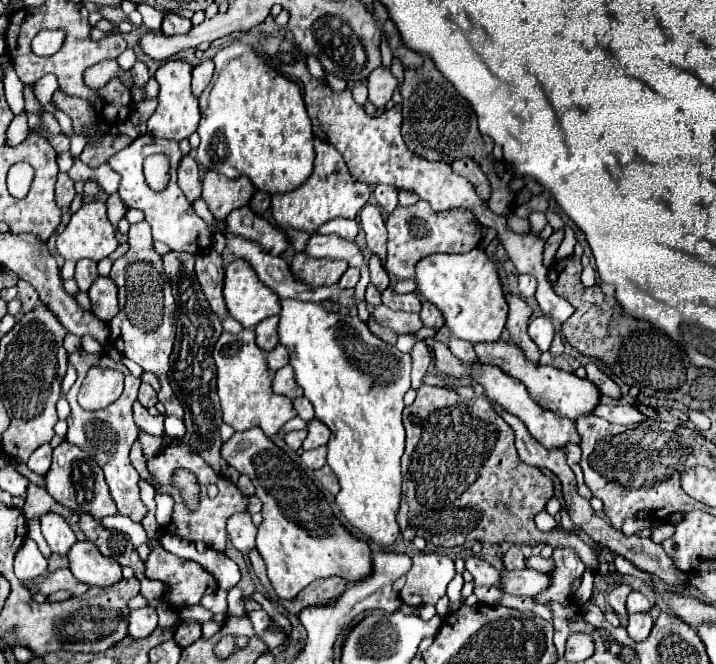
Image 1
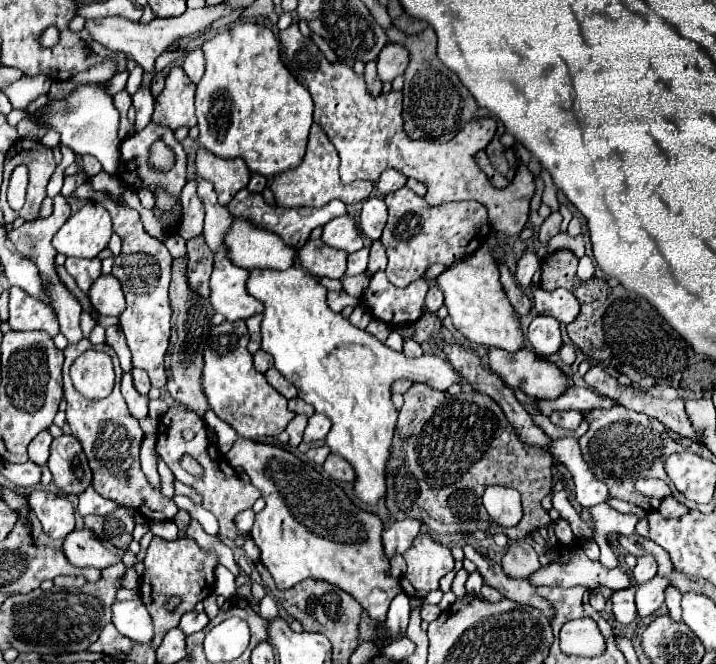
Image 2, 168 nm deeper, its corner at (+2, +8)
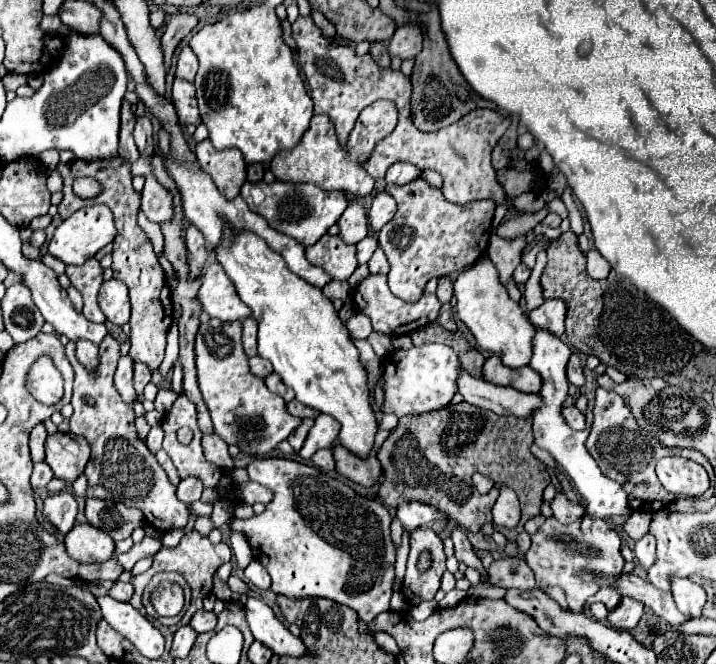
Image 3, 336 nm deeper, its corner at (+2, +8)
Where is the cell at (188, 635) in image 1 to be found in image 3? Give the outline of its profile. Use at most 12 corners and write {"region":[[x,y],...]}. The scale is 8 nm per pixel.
{"region":[[198,610],[192,616],[192,630],[210,632],[216,626],[216,614]]}

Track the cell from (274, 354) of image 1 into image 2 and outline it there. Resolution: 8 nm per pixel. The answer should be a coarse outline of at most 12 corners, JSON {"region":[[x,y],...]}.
{"region":[[264,350],[254,354],[254,368],[264,374],[272,368],[272,358]]}

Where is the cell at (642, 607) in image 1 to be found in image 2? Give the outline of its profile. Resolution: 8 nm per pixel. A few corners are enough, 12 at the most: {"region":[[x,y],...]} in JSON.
{"region":[[652,554],[640,556],[632,570],[634,582],[656,576],[658,562]]}

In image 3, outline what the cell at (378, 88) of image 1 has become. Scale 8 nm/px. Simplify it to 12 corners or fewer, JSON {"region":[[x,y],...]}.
{"region":[[414,24],[396,28],[388,54],[410,60],[422,50],[422,30]]}

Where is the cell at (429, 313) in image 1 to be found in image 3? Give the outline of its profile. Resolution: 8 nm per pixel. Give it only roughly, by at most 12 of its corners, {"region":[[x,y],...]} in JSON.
{"region":[[450,276],[438,280],[438,300],[442,304],[452,298]]}

